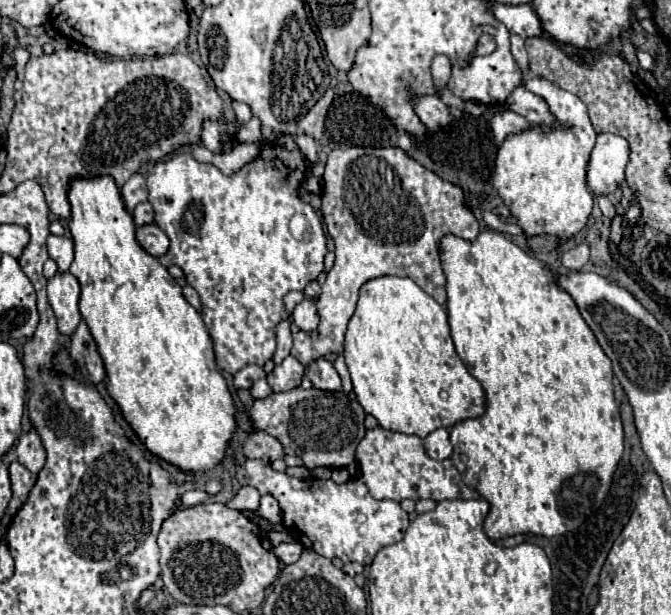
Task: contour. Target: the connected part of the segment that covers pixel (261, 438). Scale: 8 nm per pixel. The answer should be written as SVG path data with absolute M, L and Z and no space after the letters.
M256 430L246 438L244 454L248 458L260 458L260 460L266 460L266 462L274 462L278 458L284 458L284 448L274 436Z

